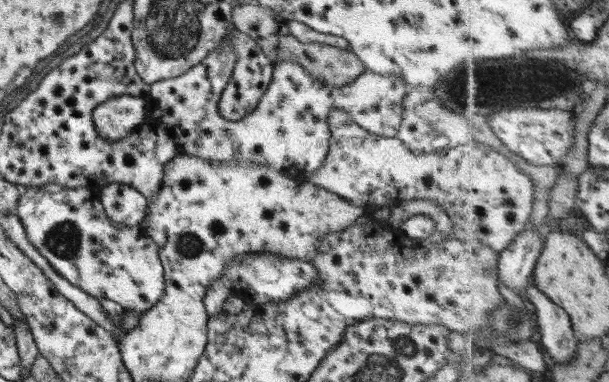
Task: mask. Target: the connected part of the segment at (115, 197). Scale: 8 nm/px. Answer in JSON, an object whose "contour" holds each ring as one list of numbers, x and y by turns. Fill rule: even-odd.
{"contour":[[112,183,104,185,98,192,107,217,119,227,142,225,149,201,139,190,129,184]]}

